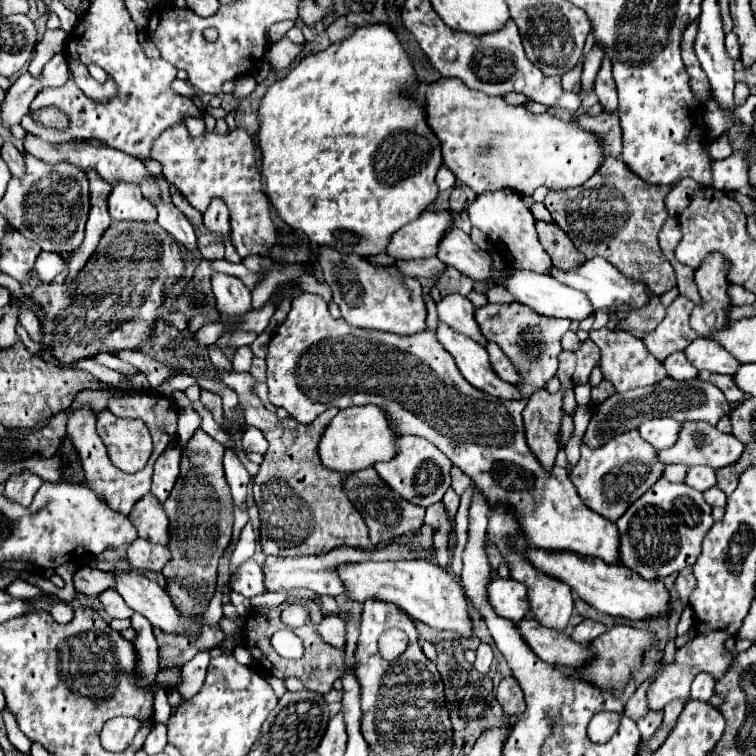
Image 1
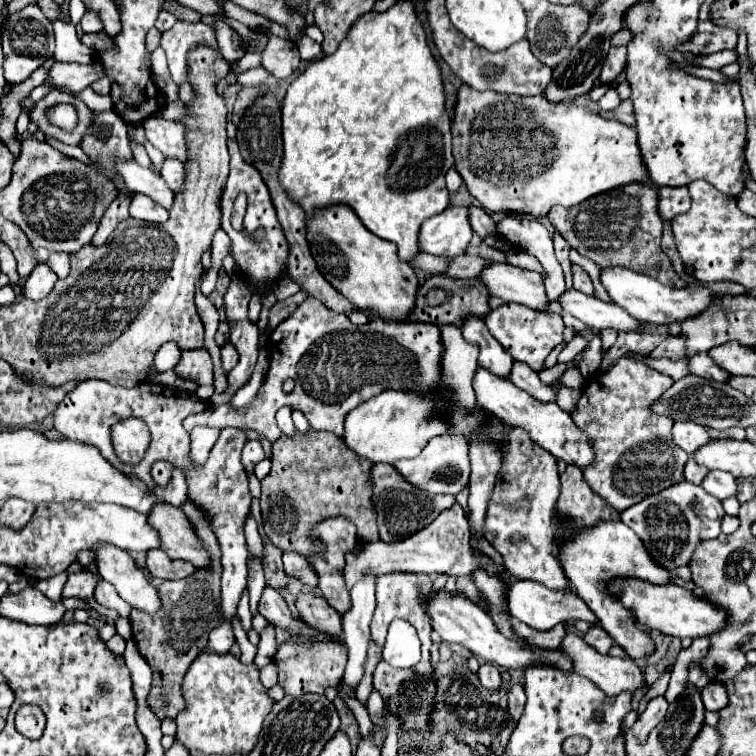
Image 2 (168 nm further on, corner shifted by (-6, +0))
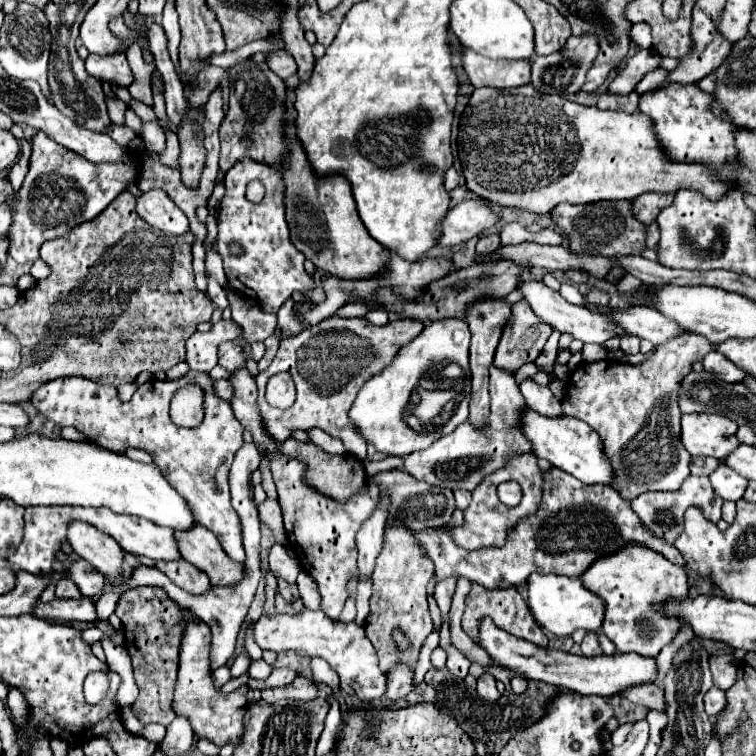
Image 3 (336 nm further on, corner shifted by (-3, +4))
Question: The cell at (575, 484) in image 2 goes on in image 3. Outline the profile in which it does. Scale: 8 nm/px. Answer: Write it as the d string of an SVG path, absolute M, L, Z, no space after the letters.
M551 467L543 473L543 499L539 509L519 521L515 529L509 531L507 541L503 547L483 547L479 551L465 551L459 549L451 541L451 529L431 529L433 533L415 533L423 543L429 559L435 563L437 581L445 577L467 577L485 589L509 589L525 585L531 573L559 573L569 577L579 577L589 569L591 563L597 559L617 553L627 545L643 545L675 565L685 567L683 555L661 537L653 535L639 517L635 517L631 503L621 499L621 495L603 485L585 485L563 473L561 469Z

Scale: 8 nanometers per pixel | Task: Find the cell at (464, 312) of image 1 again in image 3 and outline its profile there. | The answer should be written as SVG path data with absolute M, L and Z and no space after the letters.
M491 365L491 381L489 381L489 395L491 395L491 407L487 417L487 427L477 429L475 423L469 419L461 423L451 435L441 437L431 447L423 451L415 451L405 461L405 471L413 477L419 477L431 485L439 485L443 489L465 489L473 491L489 473L503 469L511 457L533 453L531 441L521 433L521 415L525 413L527 405L523 395L519 393L519 387L511 373L501 371Z

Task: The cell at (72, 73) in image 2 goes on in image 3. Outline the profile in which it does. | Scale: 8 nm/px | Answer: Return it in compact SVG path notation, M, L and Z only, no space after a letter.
M105 55L105 57L87 57L87 73L105 81L115 81L119 87L129 87L133 83L133 71L125 59L125 55Z

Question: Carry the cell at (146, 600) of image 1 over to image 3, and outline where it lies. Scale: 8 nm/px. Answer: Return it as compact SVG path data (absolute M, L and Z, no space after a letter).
M69 521L67 541L79 557L87 559L111 583L121 581L123 549L119 549L119 545L111 539L111 535L83 521Z

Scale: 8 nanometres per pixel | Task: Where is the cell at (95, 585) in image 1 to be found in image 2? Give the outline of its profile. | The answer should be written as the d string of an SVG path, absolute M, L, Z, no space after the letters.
M82 569L78 573L70 573L62 597L76 597L76 599L92 599L96 585L102 581L100 573Z

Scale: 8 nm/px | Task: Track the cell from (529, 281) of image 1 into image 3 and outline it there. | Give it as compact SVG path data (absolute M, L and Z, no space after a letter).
M631 307L631 309L623 309L623 311L611 311L607 315L613 321L619 321L623 325L623 329L627 329L627 333L631 333L639 339L647 339L653 345L667 343L669 339L675 339L687 331L687 329L679 327L673 319L665 317L663 313L659 313L657 309L651 309L651 307Z

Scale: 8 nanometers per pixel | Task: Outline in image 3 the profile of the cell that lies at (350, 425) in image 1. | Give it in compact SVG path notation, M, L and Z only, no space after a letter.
M443 319L443 321L433 321L431 325L427 325L413 341L405 343L395 359L379 373L373 375L357 393L355 403L351 407L349 417L355 421L357 429L361 431L361 435L365 437L367 443L373 443L375 449L387 453L387 455L407 455L413 451L421 451L427 449L433 441L437 441L439 437L443 437L445 433L453 431L453 429L431 429L431 431L413 431L405 419L403 413L407 409L407 403L411 401L411 393L417 387L417 377L421 379L425 375L425 371L435 365L435 363L449 364L455 362L459 364L465 371L465 382L470 384L469 357L467 357L467 349L469 349L469 341L471 341L471 331L467 329L467 321L463 319Z

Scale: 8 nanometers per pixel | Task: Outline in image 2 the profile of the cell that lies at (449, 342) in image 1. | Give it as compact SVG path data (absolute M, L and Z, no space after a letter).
M482 367L476 369L472 383L474 383L478 405L484 409L490 409L490 413L494 417L498 417L502 423L506 423L510 427L516 427L516 425L524 427L528 431L530 439L534 443L542 445L546 451L550 451L556 459L564 459L566 463L574 463L578 467L590 465L594 451L588 443L588 437L574 425L572 417L568 413L564 413L556 403L542 403L542 401L530 397L528 393L524 393L522 389L518 389L508 377L500 377Z

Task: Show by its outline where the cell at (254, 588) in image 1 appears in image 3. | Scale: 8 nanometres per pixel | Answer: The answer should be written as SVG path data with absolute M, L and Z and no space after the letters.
M305 609L301 615L273 615L273 617L261 617L253 625L253 635L257 645L265 651L287 651L287 649L303 649L311 657L319 655L323 657L339 675L339 687L357 697L363 703L369 703L373 699L381 699L387 691L387 677L377 665L377 653L371 641L365 635L365 629L357 623L337 623L325 617L321 611L309 611Z

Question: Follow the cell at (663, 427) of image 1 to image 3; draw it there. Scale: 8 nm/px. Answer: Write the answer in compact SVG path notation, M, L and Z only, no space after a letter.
M689 413L681 417L681 441L697 457L715 457L725 461L737 447L737 425L729 417L711 413Z

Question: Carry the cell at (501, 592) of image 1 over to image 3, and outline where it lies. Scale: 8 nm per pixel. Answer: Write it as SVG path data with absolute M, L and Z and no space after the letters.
M533 573L527 581L527 591L529 591L531 615L543 629L547 629L557 637L573 635L573 631L577 629L599 631L603 625L605 603L601 601L601 597L585 589L579 579L571 579L567 575L555 575L555 573L547 573L547 575Z

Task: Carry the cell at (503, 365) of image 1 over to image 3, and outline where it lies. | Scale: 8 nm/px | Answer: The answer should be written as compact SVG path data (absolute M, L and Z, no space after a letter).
M527 379L519 385L519 389L521 389L529 409L543 413L543 417L561 417L563 415L561 401L553 397L549 387L539 387L535 381Z

